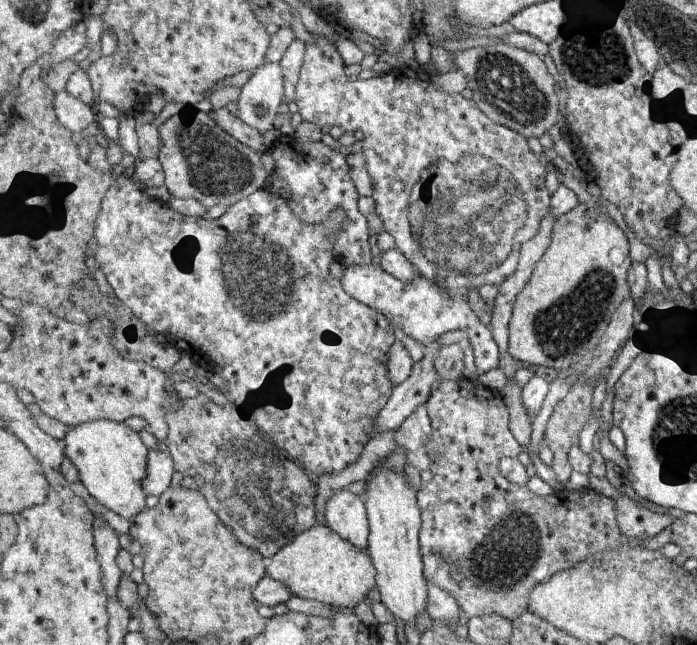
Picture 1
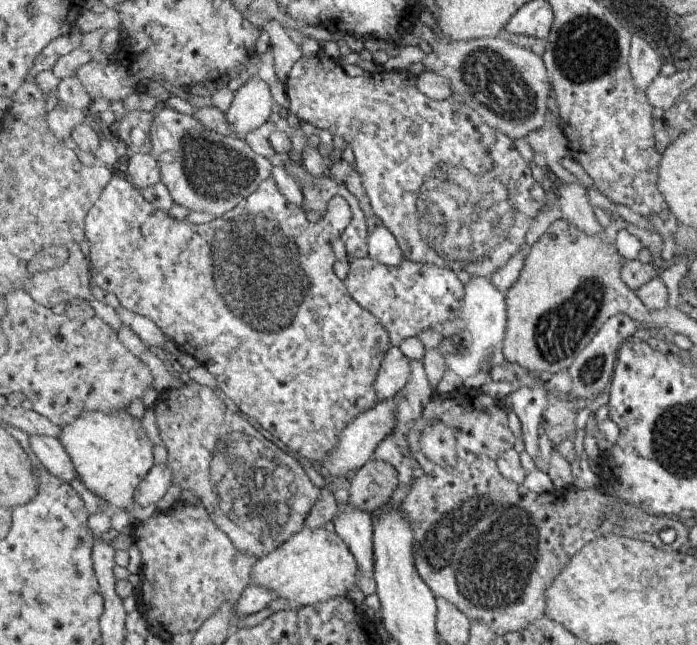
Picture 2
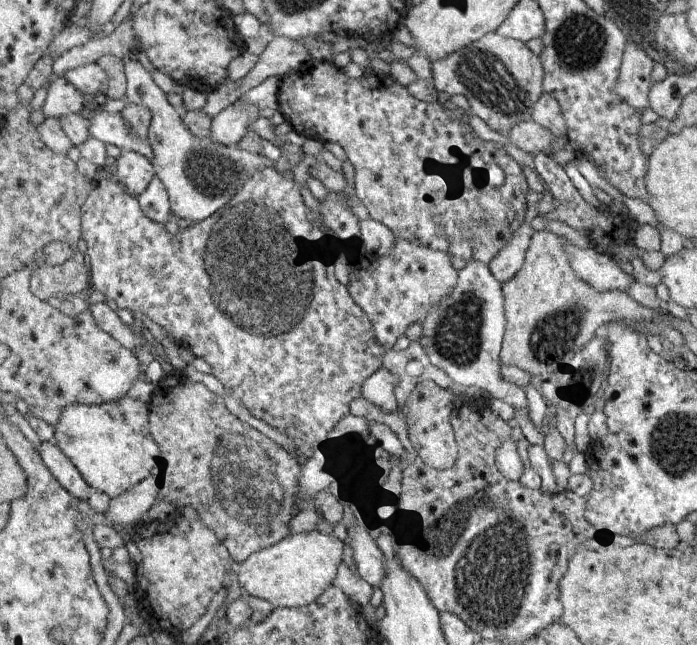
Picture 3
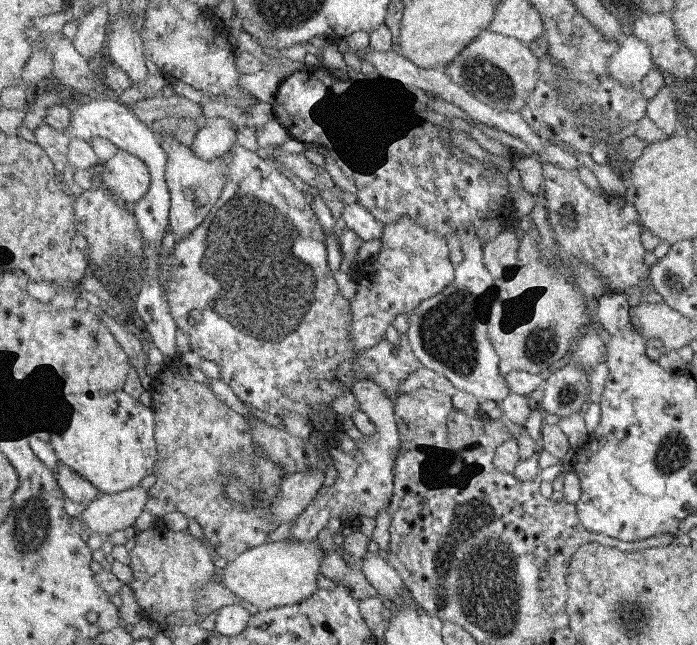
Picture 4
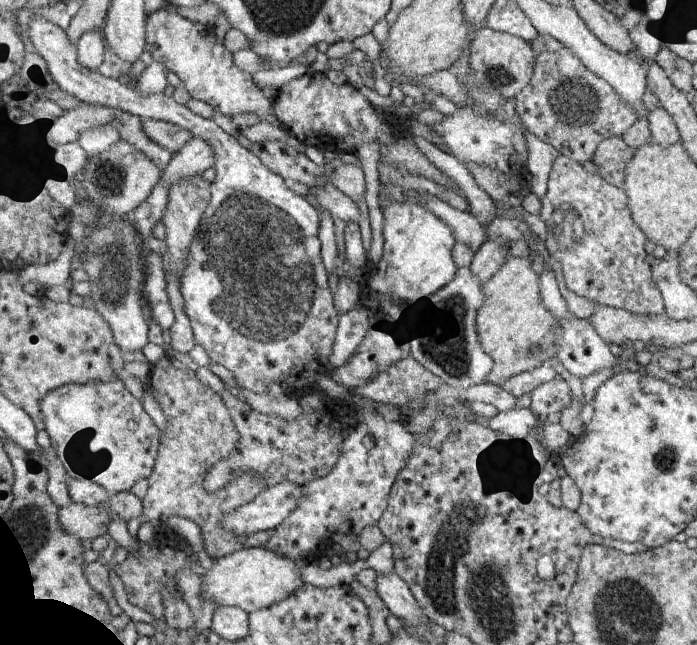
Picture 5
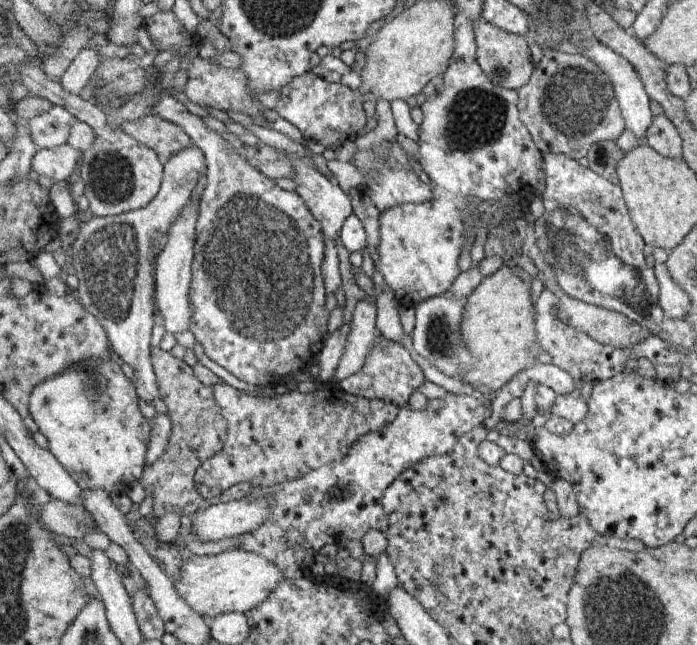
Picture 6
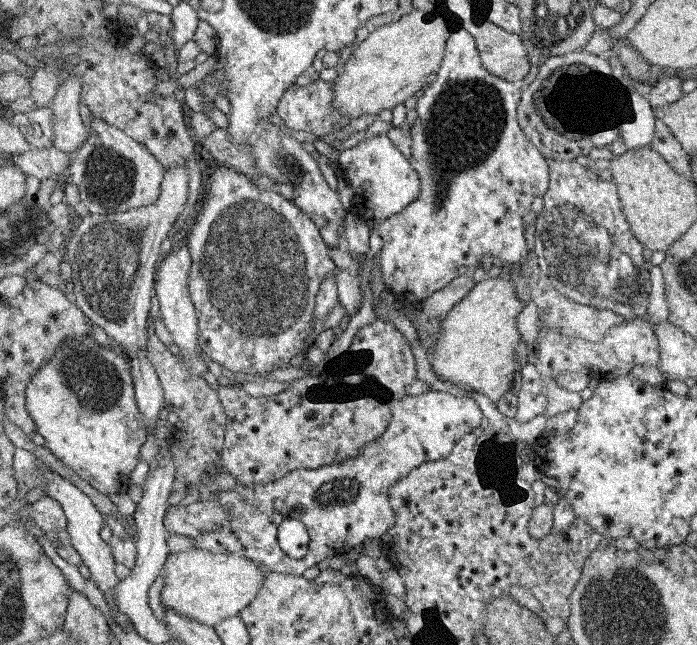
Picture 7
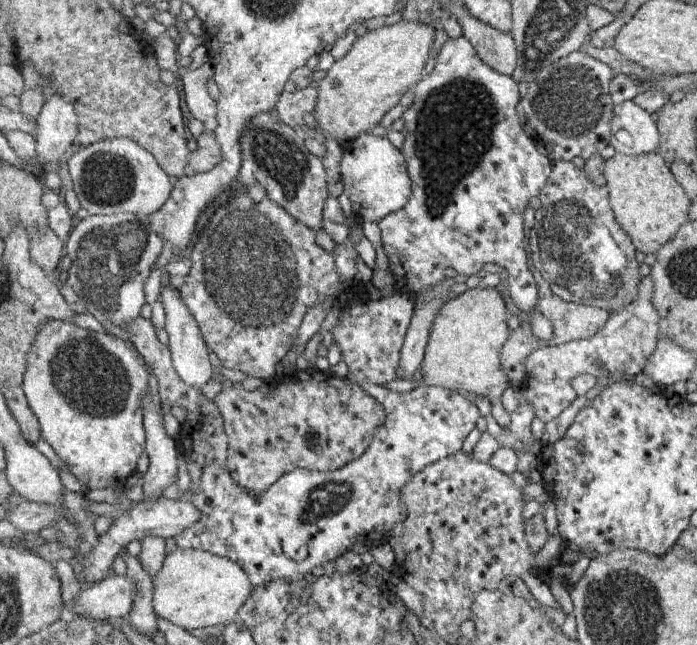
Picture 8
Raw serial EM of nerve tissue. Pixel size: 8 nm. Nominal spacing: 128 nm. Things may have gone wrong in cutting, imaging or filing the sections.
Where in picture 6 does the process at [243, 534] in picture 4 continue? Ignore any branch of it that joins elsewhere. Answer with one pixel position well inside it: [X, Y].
[200, 430]

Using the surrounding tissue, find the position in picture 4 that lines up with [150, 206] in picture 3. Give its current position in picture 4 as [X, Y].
[150, 206]

